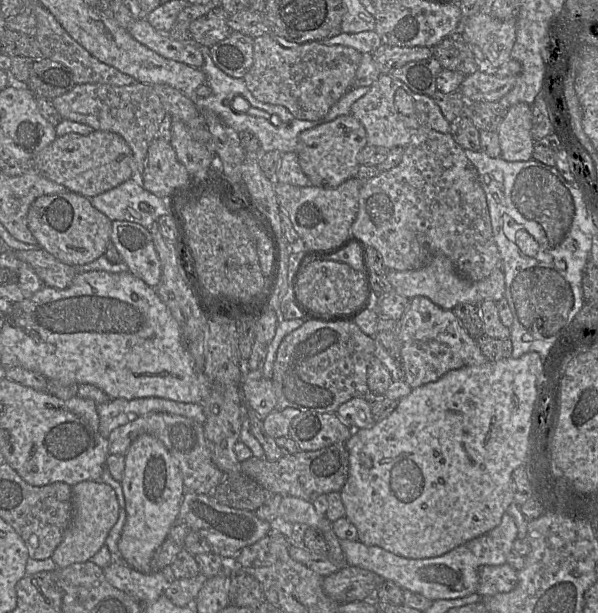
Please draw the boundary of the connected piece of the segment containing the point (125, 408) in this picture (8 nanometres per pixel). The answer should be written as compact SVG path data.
M147 397L136 399L111 398L96 407L99 416L99 433L107 438L116 427L148 413L180 415L204 423L206 416L202 404L184 403L169 399Z

